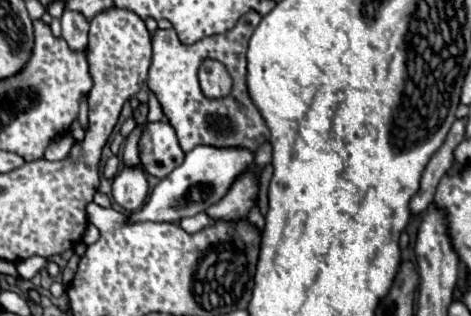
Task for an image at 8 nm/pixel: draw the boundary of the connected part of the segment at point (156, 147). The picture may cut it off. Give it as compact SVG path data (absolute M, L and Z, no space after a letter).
M168 121L146 123L138 141L138 153L144 171L158 179L170 175L184 159L184 151L178 145L176 131Z

